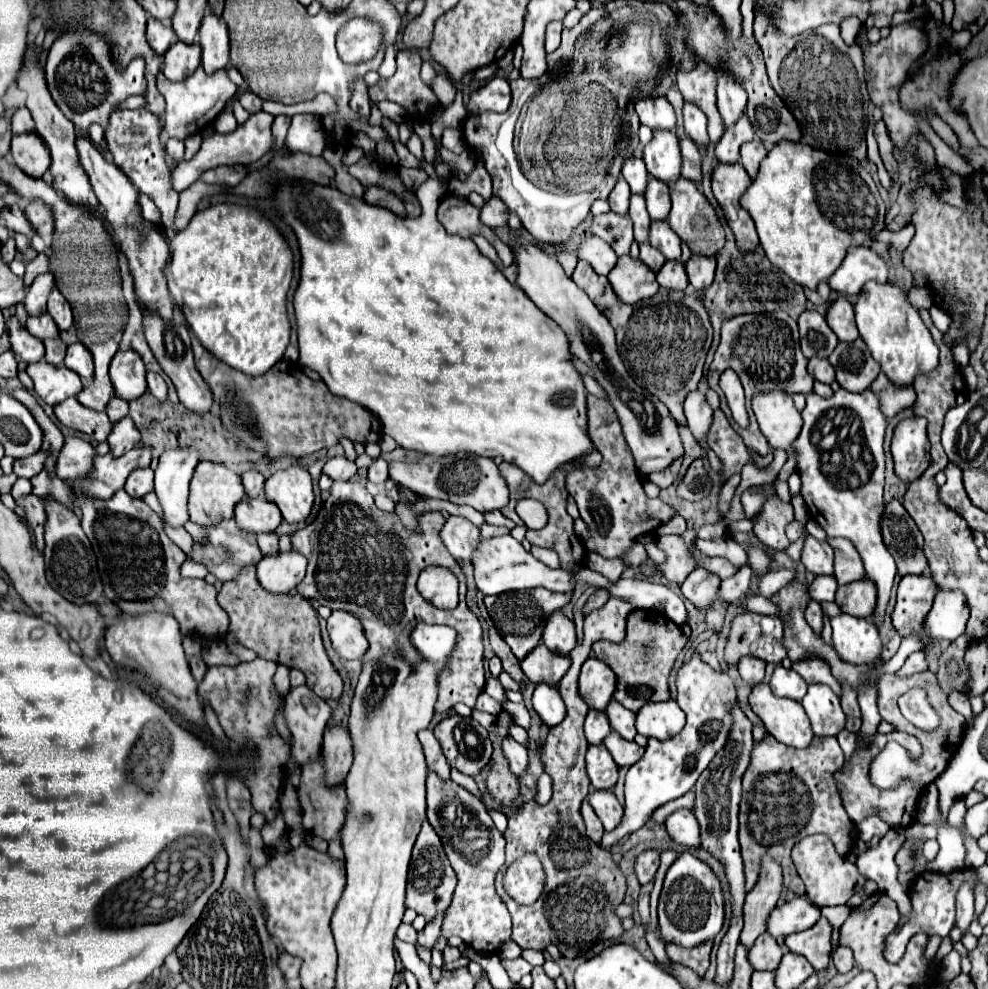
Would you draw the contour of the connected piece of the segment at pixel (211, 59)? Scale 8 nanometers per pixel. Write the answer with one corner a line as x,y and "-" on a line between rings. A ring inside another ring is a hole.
208,13
198,29
198,43
202,47
202,67
208,73
224,69
230,63
228,29
222,17

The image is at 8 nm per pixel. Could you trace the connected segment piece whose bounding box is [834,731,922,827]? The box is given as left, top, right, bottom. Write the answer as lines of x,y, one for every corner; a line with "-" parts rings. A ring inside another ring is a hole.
892,731
892,733
886,734
876,733
872,735
872,739
868,739
868,743
866,743
864,749
860,747
860,751
854,751
854,755
850,757
850,761
842,769
838,769
834,773
834,781
838,785
838,793
842,797
844,809
846,809
846,813
850,815
850,819
854,823
860,823
862,819
874,815
874,809
878,809
876,815
880,815
882,821
886,821
890,827
906,827
908,823
914,821
914,811
916,811
916,803
918,803
918,797
920,797
922,787
916,787
916,785
904,781
900,785
900,789
878,789
868,779
868,765
870,765
870,761
876,757
878,751
884,749
884,745
890,739
892,741
900,741
900,745
904,745
910,755
922,755
920,741
914,735
910,735
910,733
898,733
898,731

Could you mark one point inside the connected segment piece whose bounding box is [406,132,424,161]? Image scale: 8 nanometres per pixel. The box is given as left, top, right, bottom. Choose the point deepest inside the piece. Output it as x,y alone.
414,144

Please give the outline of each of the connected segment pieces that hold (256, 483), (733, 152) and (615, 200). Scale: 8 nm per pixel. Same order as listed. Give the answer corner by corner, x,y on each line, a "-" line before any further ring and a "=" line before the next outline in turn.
248,471
242,475
242,483
244,483
244,489
250,497
256,497
264,491
264,475
260,475
258,471
=
742,115
738,119
738,123
734,123
732,127
726,129
726,133
722,135
722,139
716,143
716,157
720,163
738,163
740,161
740,145
744,141
752,141
754,139
754,131
752,125
748,123
748,117
=
620,175
614,189
612,189
612,193
608,195
610,209
616,211
616,213
628,213
628,197
630,197
630,187
624,181
624,177

